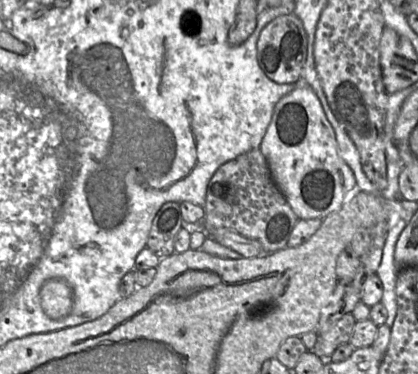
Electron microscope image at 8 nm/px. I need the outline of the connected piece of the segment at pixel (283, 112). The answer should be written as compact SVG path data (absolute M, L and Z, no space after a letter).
M299 82L292 92L276 103L259 148L266 158L275 184L299 219L324 219L339 210L357 189L354 173L340 156L335 132L322 105L312 87L304 82Z

